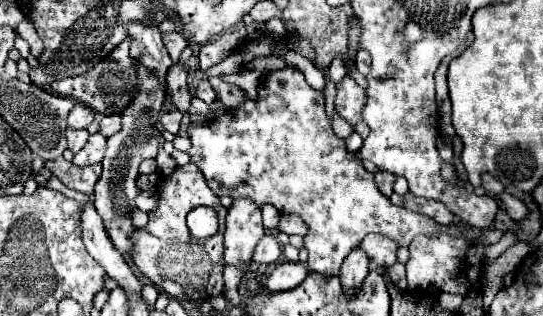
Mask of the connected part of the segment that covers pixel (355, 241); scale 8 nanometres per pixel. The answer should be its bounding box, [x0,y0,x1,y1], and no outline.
[187,67,459,277]

